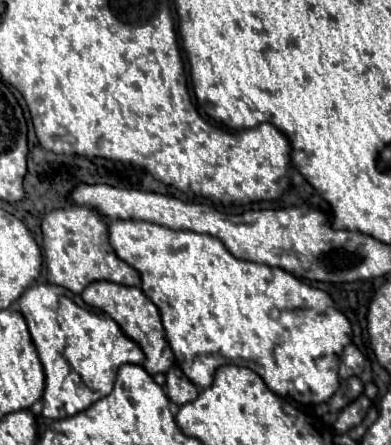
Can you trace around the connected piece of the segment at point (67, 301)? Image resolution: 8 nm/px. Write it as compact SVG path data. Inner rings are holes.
M39 283L29 287L19 297L19 311L23 313L31 339L35 343L35 349L39 353L43 371L45 371L45 391L43 391L43 417L49 419L63 419L71 417L79 411L85 411L89 405L93 405L97 399L103 399L113 389L113 381L117 375L117 369L125 363L143 363L141 349L123 335L119 325L105 313L99 313L95 309L83 307L75 303L73 295L57 285L51 283Z

